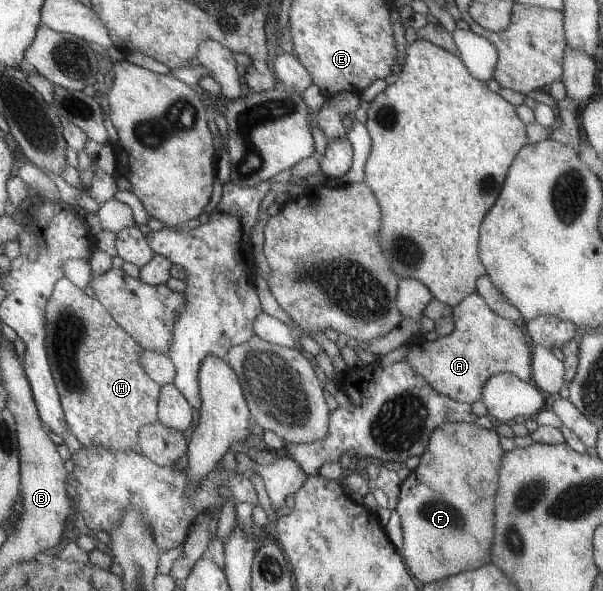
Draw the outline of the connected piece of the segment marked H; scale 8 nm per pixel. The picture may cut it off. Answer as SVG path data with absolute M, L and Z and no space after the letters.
M61 277L57 280L53 288L52 298L49 299L47 310L47 325L48 325L48 357L52 365L52 373L56 379L56 384L59 386L60 401L64 407L64 416L67 418L68 426L71 432L78 438L83 446L105 446L111 448L115 452L135 452L140 451L140 432L149 424L157 423L159 419L159 404L160 391L163 390L156 380L153 380L143 365L144 348L129 336L128 332L113 320L113 315L105 308L105 305L97 300L97 297L89 296L85 293L85 289L79 288L77 284L73 284L67 277Z

